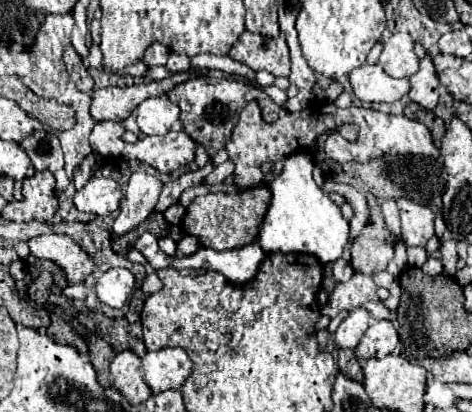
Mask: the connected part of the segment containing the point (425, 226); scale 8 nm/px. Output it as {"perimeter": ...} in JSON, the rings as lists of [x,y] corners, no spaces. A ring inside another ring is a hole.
{"perimeter":[[[398,199],[402,217],[402,239],[404,245],[426,247],[428,239],[434,237],[434,213],[430,207],[414,203],[410,199]]]}

